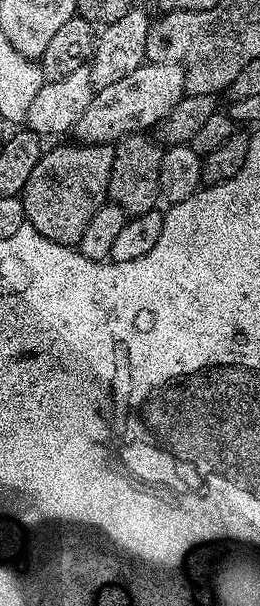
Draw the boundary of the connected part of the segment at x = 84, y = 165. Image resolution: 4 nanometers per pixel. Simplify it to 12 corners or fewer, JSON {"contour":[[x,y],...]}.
{"contour":[[113,145],[46,148],[20,193],[39,235],[76,247],[106,204]]}

